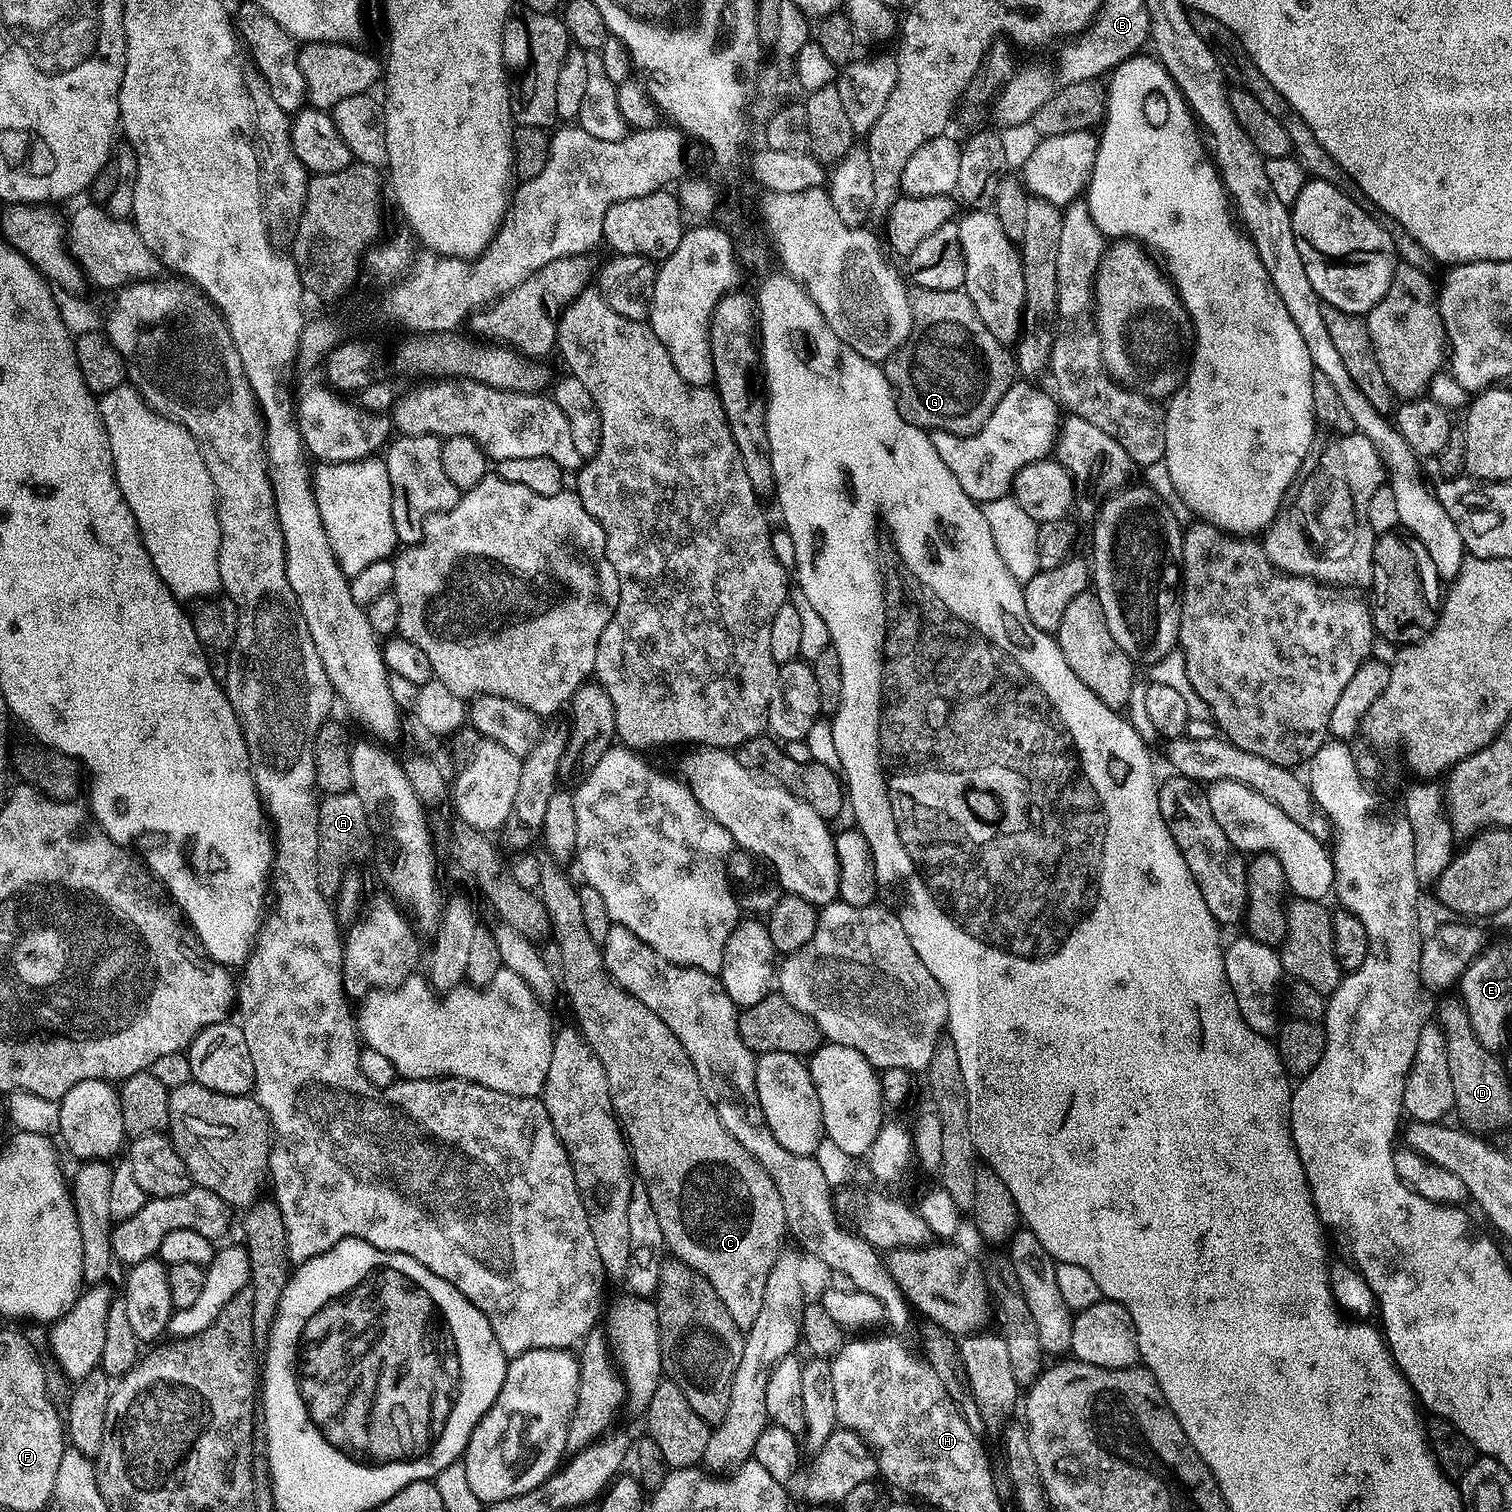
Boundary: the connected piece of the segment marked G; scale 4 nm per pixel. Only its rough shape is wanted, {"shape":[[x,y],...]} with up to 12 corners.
{"shape":[[916,288],[882,367],[906,422],[972,436],[1016,357],[963,290]]}

